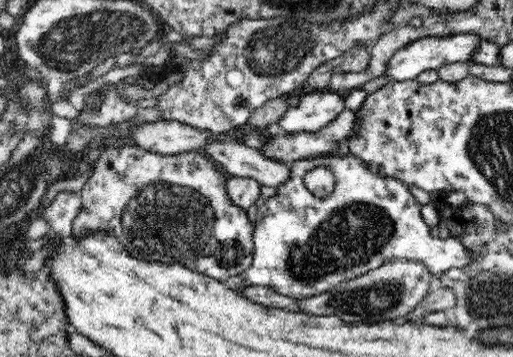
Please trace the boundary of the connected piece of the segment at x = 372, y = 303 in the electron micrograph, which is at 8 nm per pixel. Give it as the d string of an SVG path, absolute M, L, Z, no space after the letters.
M392 260L351 281L344 281L327 293L300 299L298 311L313 316L338 316L345 322L376 324L401 321L426 296L430 272L418 261Z

